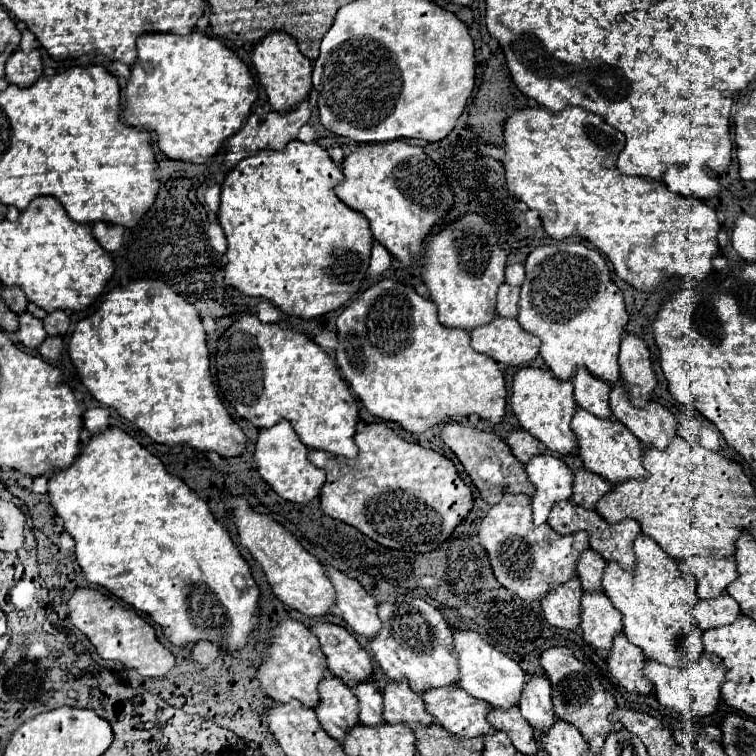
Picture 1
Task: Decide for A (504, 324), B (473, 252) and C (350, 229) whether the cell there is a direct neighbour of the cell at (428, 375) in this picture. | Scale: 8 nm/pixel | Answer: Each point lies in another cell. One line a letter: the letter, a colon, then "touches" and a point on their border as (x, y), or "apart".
A: touches (483, 352)
B: touches (441, 322)
C: touches (348, 301)

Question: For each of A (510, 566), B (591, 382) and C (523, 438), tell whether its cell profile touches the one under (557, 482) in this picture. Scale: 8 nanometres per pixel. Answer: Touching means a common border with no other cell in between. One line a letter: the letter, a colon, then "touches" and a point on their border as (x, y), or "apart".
A: touches (532, 514)
B: apart
C: touches (531, 457)

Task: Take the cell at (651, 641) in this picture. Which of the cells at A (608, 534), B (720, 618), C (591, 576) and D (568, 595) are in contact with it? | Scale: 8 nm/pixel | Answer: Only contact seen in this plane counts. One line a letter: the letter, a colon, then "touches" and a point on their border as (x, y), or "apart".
A: touches (634, 557)
B: touches (693, 616)
C: touches (602, 576)
D: apart

